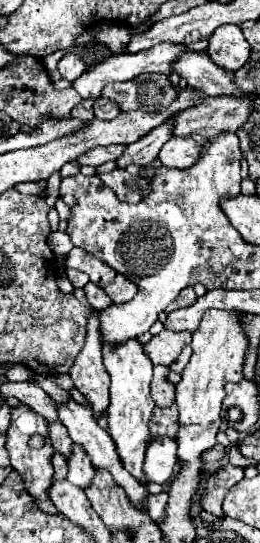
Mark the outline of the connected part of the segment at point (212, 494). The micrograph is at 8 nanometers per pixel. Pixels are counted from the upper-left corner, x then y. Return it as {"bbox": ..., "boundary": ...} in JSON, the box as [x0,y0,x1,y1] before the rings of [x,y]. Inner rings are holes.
{"bbox":[200,464,244,518],"boundary":[[[224,464],[222,468],[218,468],[206,482],[204,490],[202,490],[202,498],[200,498],[200,506],[214,514],[216,518],[224,518],[222,512],[222,500],[226,498],[226,494],[230,492],[230,488],[234,484],[238,484],[244,478],[244,470],[232,464]]]}

